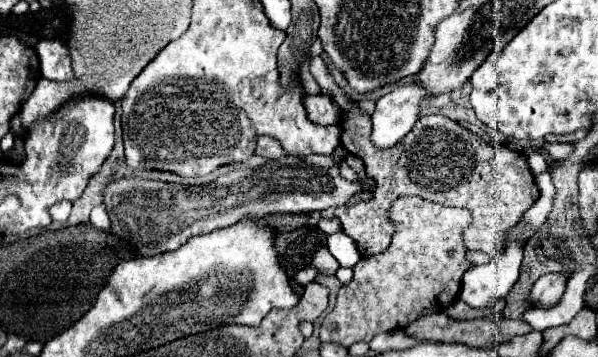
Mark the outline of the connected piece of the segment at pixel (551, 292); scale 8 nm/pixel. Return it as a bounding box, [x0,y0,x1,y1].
[529,274,567,308]

